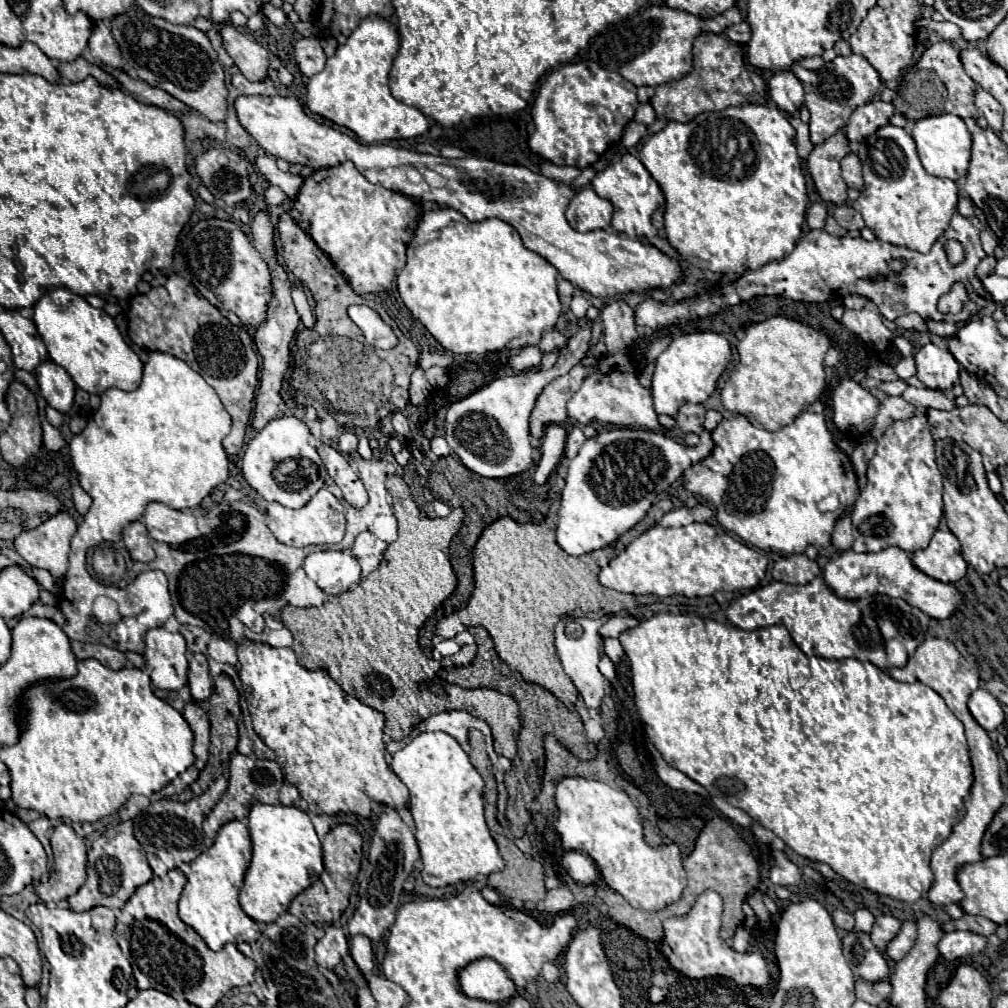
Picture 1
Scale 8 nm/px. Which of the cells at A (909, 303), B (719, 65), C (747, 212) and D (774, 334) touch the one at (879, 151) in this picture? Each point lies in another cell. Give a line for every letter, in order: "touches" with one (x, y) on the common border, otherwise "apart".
A: touches (913, 248)
B: apart
C: apart
D: apart

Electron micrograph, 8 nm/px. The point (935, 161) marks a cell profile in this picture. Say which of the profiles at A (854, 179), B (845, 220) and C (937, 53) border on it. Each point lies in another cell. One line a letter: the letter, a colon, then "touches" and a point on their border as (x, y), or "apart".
A: apart
B: apart
C: touches (957, 115)

